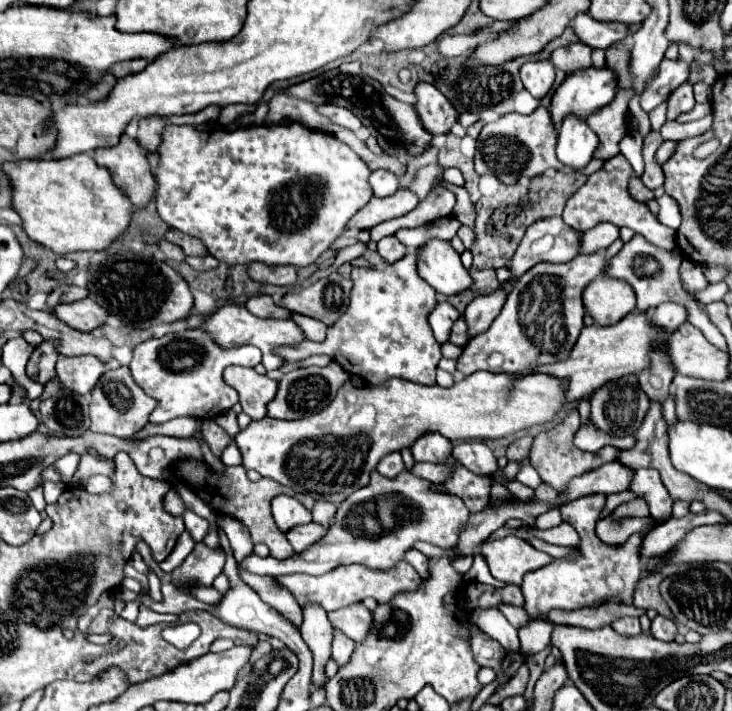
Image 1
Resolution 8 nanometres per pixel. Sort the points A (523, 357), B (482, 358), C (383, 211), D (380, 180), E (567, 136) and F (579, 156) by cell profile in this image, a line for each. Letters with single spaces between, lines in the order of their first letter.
A B
C
D
E F

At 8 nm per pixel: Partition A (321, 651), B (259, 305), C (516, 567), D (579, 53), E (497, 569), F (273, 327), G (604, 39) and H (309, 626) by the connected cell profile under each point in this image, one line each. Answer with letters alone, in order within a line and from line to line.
A H
B
C E
D
F
G

